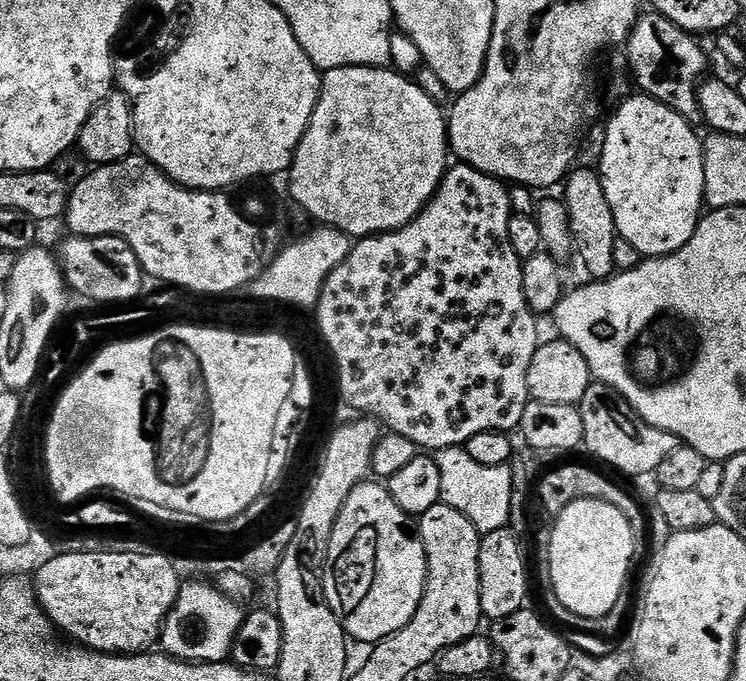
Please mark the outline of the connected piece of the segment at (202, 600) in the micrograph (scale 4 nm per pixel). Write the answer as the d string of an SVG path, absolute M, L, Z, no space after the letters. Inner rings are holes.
M200 580L181 583L180 593L164 623L162 633L163 651L176 660L193 664L218 664L229 659L232 643L242 626L246 612L237 601L232 600L225 592L220 591L215 583L203 584Z

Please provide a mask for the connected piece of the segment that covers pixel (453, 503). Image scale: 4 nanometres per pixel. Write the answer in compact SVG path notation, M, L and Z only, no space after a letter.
M464 447L441 448L435 453L438 471L442 477L443 504L458 510L458 514L466 514L478 531L493 532L509 527L513 519L511 514L512 469L507 464L502 466L482 466L474 462Z

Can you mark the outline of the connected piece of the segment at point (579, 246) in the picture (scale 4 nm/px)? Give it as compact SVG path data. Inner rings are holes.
M595 167L580 168L568 173L562 185L562 199L570 214L570 230L575 255L580 255L584 268L592 280L606 280L616 272L614 266L614 242L618 238L614 214L610 202L606 202L606 190L602 190L600 173Z

